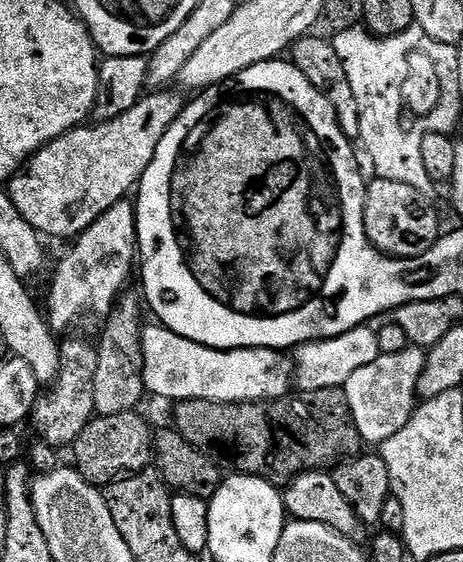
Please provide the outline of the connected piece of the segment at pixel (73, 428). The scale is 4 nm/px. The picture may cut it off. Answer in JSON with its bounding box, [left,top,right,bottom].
[30,336,98,442]

